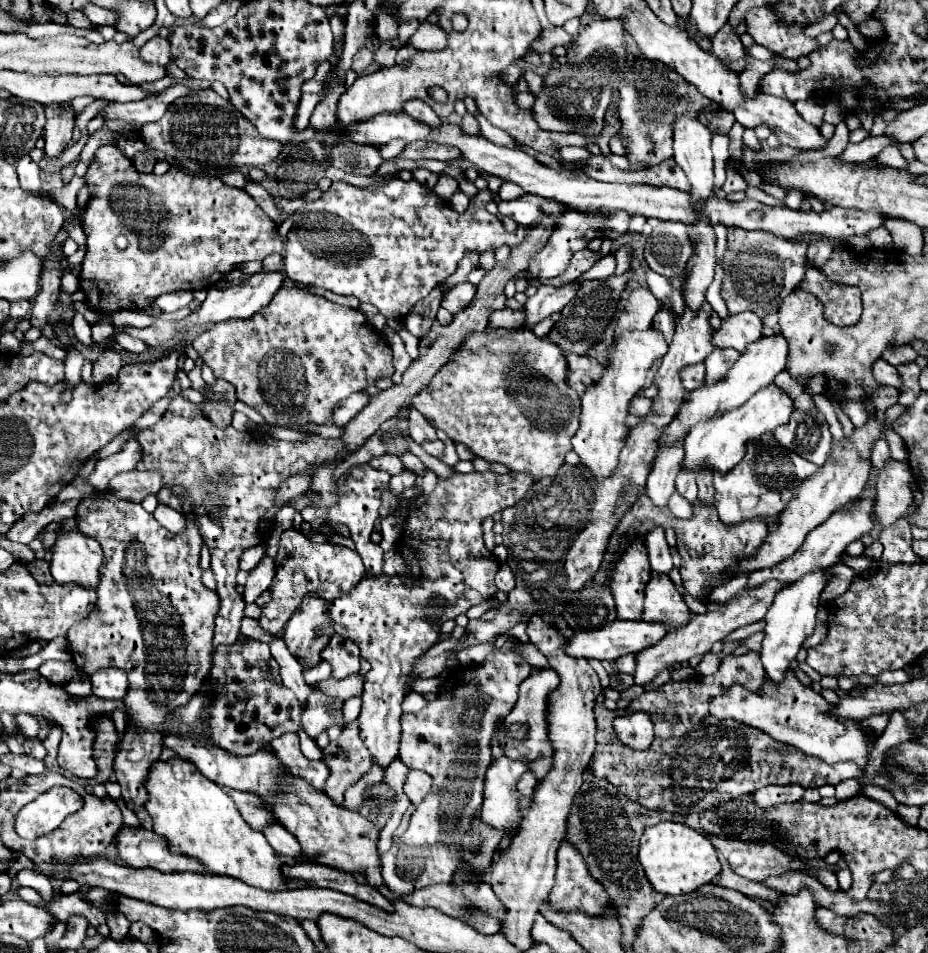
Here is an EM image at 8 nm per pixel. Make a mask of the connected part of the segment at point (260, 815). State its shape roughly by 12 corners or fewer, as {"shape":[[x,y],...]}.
{"shape":[[227,794],[235,800],[243,820],[263,830],[275,822],[273,812],[257,794]]}

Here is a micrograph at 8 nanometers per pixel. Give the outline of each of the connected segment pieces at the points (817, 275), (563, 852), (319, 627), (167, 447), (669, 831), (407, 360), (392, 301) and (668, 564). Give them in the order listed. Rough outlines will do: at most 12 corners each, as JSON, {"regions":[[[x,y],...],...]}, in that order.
{"regions":[[[807,264],[799,284],[825,306],[825,318],[851,326],[861,316],[859,288],[827,284]],[[559,848],[549,902],[595,916],[611,906],[581,854]],[[307,596],[283,640],[303,668],[335,634],[323,600]],[[171,398],[137,434],[143,464],[185,490],[217,582],[215,648],[235,644],[237,560],[291,474],[337,502],[339,438],[217,428]],[[677,822],[645,828],[639,862],[659,894],[713,884],[717,850]],[[390,327],[383,330],[393,351],[395,371],[402,373],[412,359],[397,332]],[[333,182],[285,274],[403,318],[469,250],[517,246],[483,190]],[[663,528],[645,534],[649,562],[655,572],[669,574],[673,560]]]}

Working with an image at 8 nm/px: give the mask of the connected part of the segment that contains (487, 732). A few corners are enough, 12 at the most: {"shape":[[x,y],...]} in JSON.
{"shape":[[517,638],[401,716],[433,778],[381,854],[397,894],[449,884],[481,808],[491,738],[531,666]]}

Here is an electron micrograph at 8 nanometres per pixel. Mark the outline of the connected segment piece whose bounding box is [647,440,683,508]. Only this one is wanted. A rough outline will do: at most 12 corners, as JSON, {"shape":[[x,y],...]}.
{"shape":[[683,440],[659,452],[647,480],[647,496],[665,508],[675,492]]}

